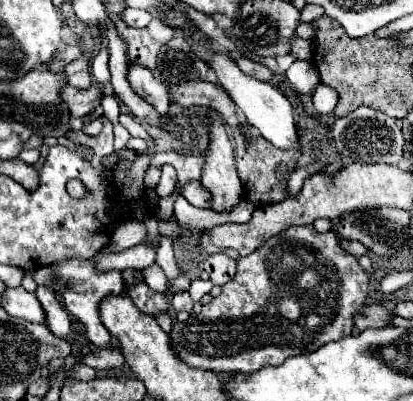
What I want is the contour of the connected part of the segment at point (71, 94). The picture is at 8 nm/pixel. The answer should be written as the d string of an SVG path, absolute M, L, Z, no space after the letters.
M66 85L60 89L60 99L66 103L72 117L82 117L92 113L100 105L100 97L102 97L102 91L98 87L90 91L76 91L74 87Z

